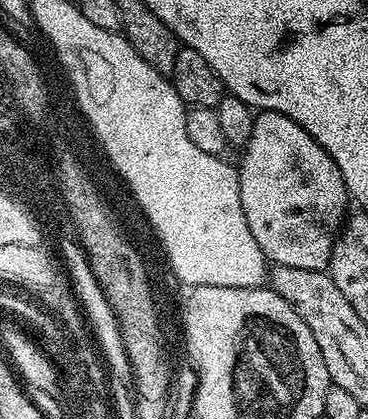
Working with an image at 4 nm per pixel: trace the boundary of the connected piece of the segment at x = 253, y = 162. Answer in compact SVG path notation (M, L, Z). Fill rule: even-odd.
M259 111L256 114L253 121L253 137L247 142L241 155L243 155L243 164L238 164L237 167L239 184L241 185L241 205L245 209L245 219L249 221L249 229L253 233L253 237L257 237L257 245L261 245L264 255L272 264L281 267L327 271L331 261L331 250L345 222L345 216L348 214L347 203L349 204L347 186L341 177L341 169L337 169L333 157L329 157L329 153L325 149L321 149L321 145L317 145L317 141L313 141L313 137L309 137L309 133L305 133L301 124L276 111Z

